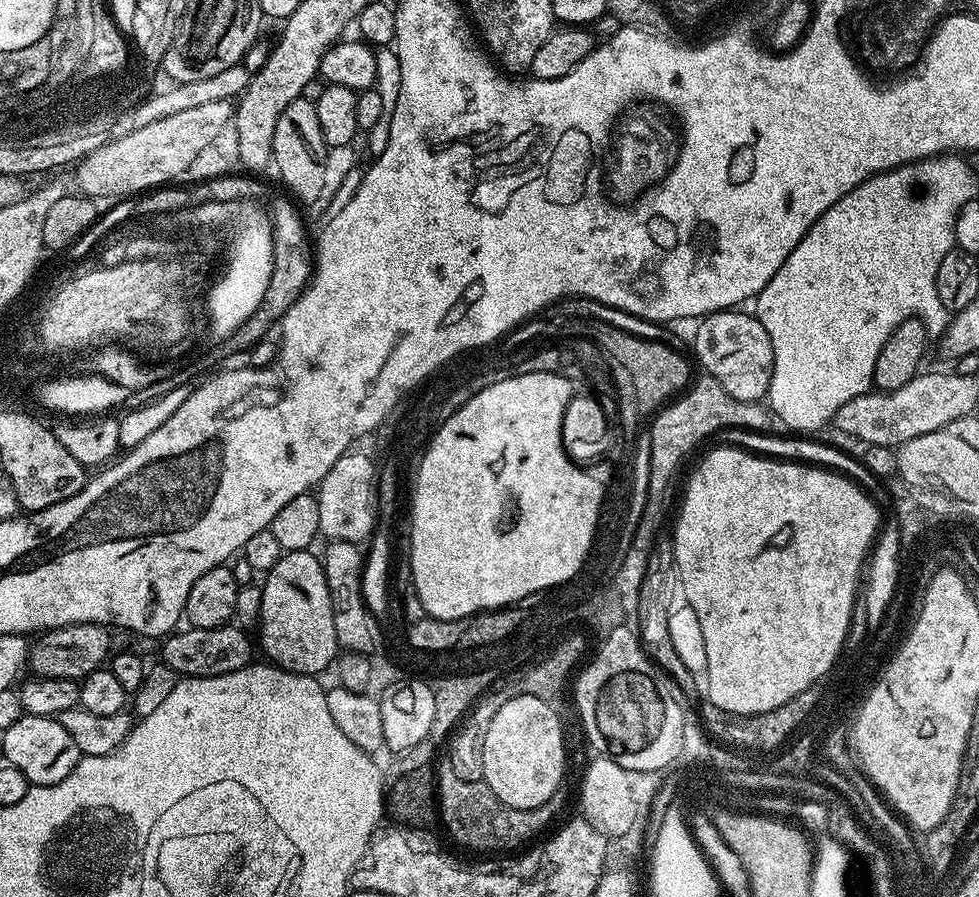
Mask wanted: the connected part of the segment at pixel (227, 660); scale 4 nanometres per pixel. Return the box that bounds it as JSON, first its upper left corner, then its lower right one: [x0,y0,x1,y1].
[159,622,253,678]

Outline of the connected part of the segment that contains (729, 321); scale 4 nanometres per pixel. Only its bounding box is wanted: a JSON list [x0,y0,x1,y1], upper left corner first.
[695,310,774,402]

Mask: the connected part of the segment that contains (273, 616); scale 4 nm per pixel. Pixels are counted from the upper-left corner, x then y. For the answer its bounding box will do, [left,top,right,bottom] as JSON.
[258,551,338,676]

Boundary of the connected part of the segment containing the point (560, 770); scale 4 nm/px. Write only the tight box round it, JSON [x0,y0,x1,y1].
[483,696,564,808]

